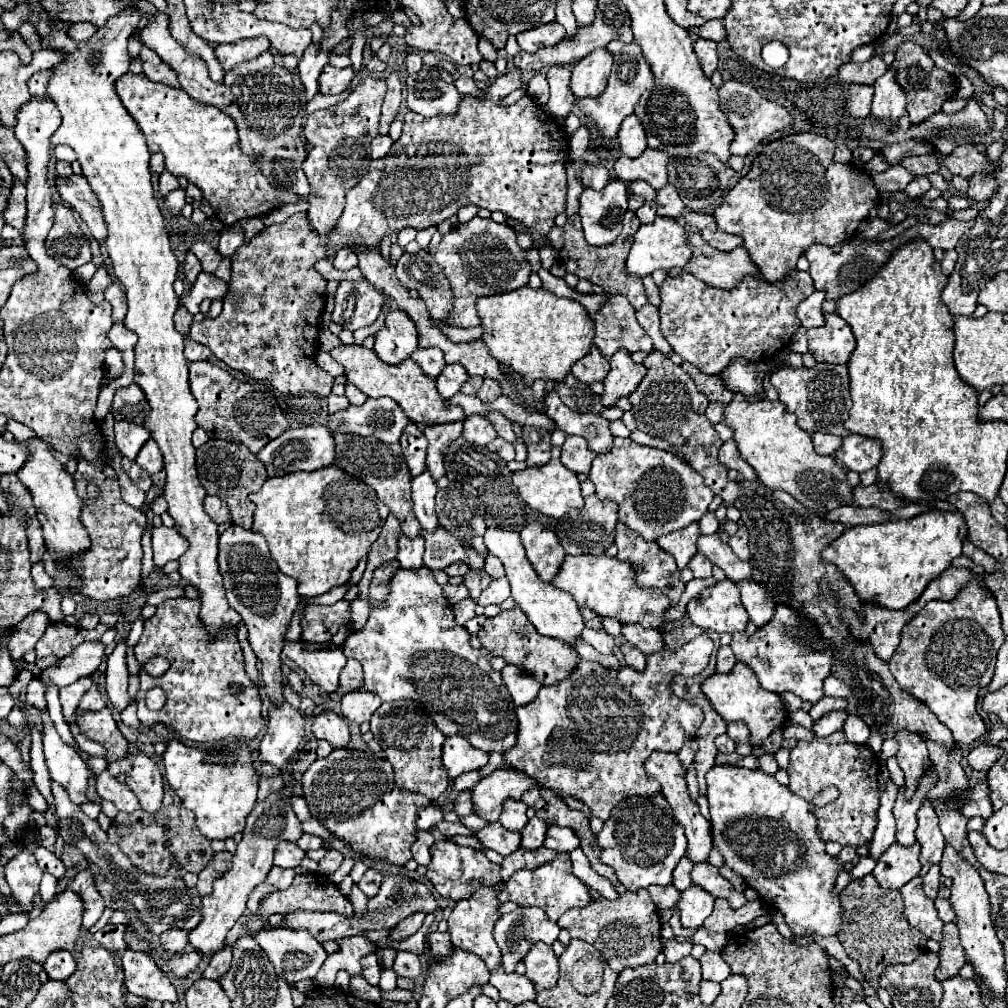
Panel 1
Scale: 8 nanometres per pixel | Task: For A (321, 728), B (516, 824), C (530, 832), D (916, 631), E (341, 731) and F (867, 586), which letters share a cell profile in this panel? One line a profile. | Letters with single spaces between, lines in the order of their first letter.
A E
B
C
D
F

